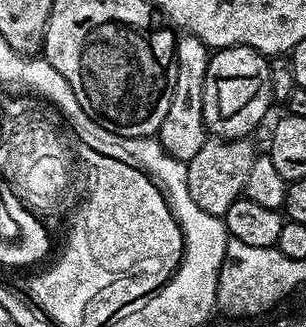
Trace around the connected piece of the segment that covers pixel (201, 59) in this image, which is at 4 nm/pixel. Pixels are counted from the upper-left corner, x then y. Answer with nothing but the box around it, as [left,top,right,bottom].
[157,35,209,163]

